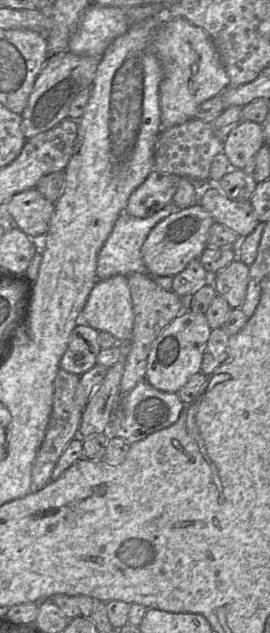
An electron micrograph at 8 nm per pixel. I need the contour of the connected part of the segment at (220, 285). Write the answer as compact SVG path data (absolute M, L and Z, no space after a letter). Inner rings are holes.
M237 258L211 276L217 294L222 295L232 309L242 305L248 279L249 266Z

